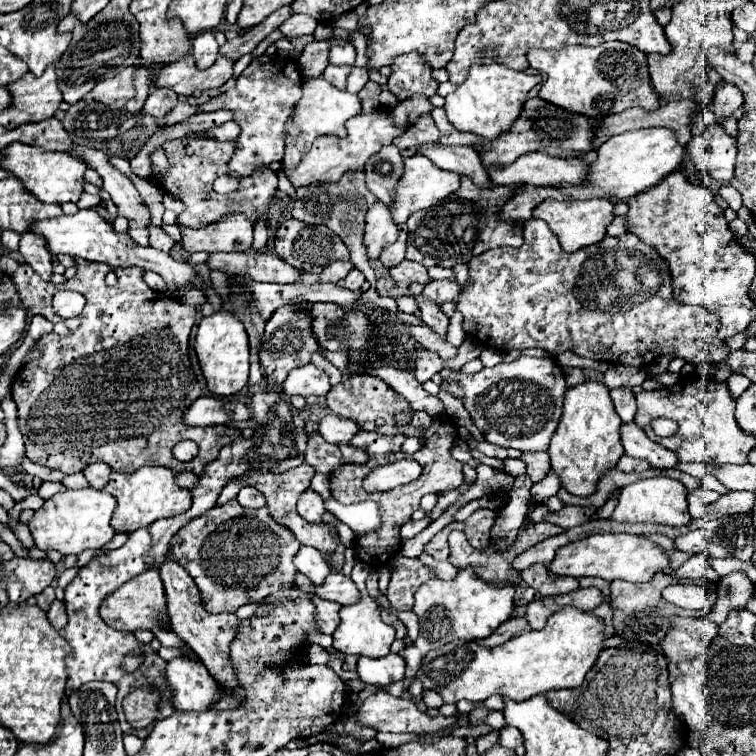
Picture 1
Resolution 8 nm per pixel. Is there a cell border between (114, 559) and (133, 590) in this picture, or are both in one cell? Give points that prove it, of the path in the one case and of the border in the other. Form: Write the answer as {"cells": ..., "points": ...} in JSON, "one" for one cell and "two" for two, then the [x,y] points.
{"cells":"two","points":[[134,633],[120,631],[109,626],[101,618],[101,604],[105,601],[105,598],[108,598],[115,590],[124,586],[129,580],[152,569]]}

